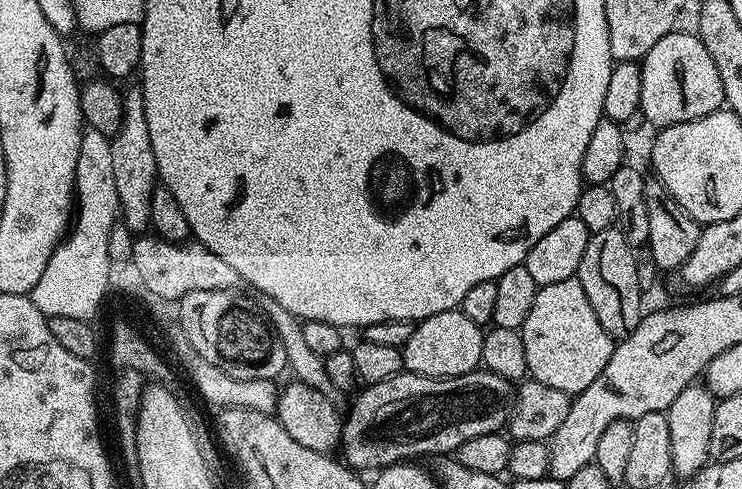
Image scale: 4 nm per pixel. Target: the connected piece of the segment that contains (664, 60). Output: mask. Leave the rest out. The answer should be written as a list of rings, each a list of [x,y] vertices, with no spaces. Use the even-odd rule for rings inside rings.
[[[673,30],[670,34],[666,34],[666,38],[662,38],[662,42],[658,42],[654,46],[654,50],[650,50],[650,54],[646,54],[640,64],[640,73],[642,74],[642,102],[640,103],[639,115],[645,116],[650,123],[653,124],[653,129],[669,128],[675,124],[682,122],[690,122],[694,118],[702,118],[711,112],[721,111],[725,107],[724,91],[722,90],[722,78],[718,78],[718,66],[714,66],[714,58],[710,58],[710,53],[707,52],[706,46],[700,40],[699,35],[688,32],[680,32],[681,30]]]

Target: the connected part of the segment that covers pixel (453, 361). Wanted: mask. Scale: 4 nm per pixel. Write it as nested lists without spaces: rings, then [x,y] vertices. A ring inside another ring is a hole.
[[[458,310],[426,317],[413,327],[402,349],[405,369],[419,376],[433,376],[441,380],[477,371],[481,367],[484,332],[481,325],[470,322]]]

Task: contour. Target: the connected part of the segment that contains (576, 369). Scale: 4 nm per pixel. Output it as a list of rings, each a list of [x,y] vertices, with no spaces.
[[[576,276],[566,278],[566,282],[539,285],[534,306],[530,306],[530,314],[518,331],[522,346],[526,346],[528,376],[542,386],[562,390],[569,398],[584,392],[606,370],[614,347],[613,336],[598,322],[598,314],[594,314],[594,306],[590,306],[590,298],[586,298],[586,290]]]

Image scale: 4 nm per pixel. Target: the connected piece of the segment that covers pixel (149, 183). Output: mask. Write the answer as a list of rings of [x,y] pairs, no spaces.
[[[133,86],[129,92],[123,93],[124,97],[124,117],[122,126],[116,136],[110,140],[110,184],[114,189],[114,196],[120,199],[120,208],[124,211],[123,227],[130,229],[133,234],[145,231],[150,225],[150,202],[152,201],[152,191],[158,187],[158,177],[156,174],[156,159],[154,158],[154,146],[150,146],[150,126],[146,126],[146,106],[144,105],[144,94],[139,87]]]

